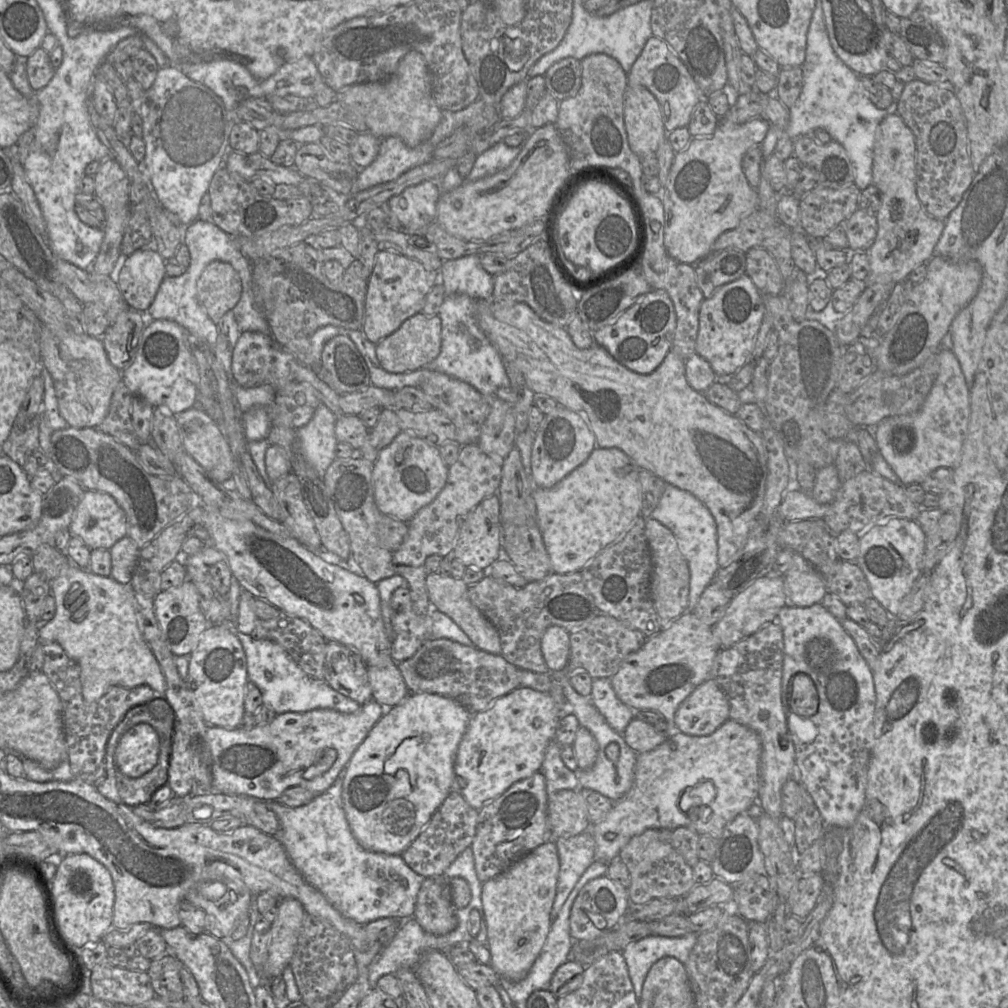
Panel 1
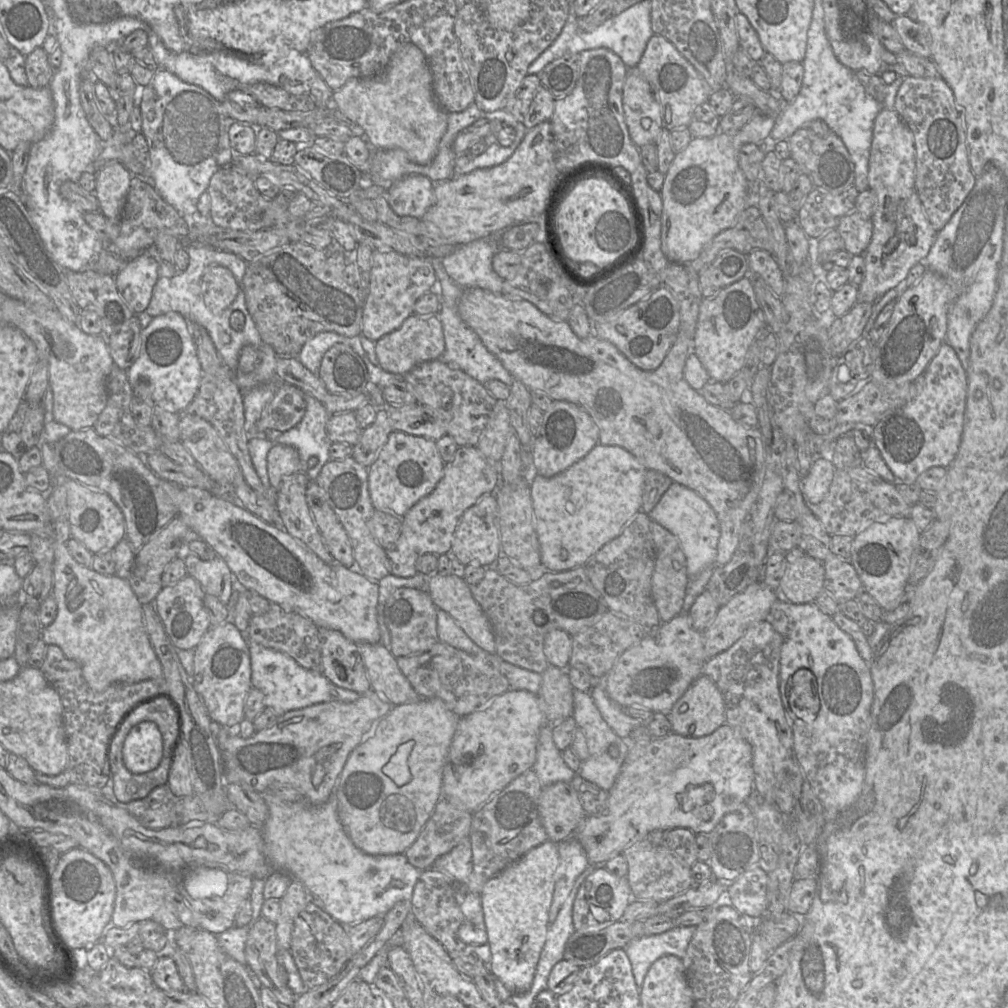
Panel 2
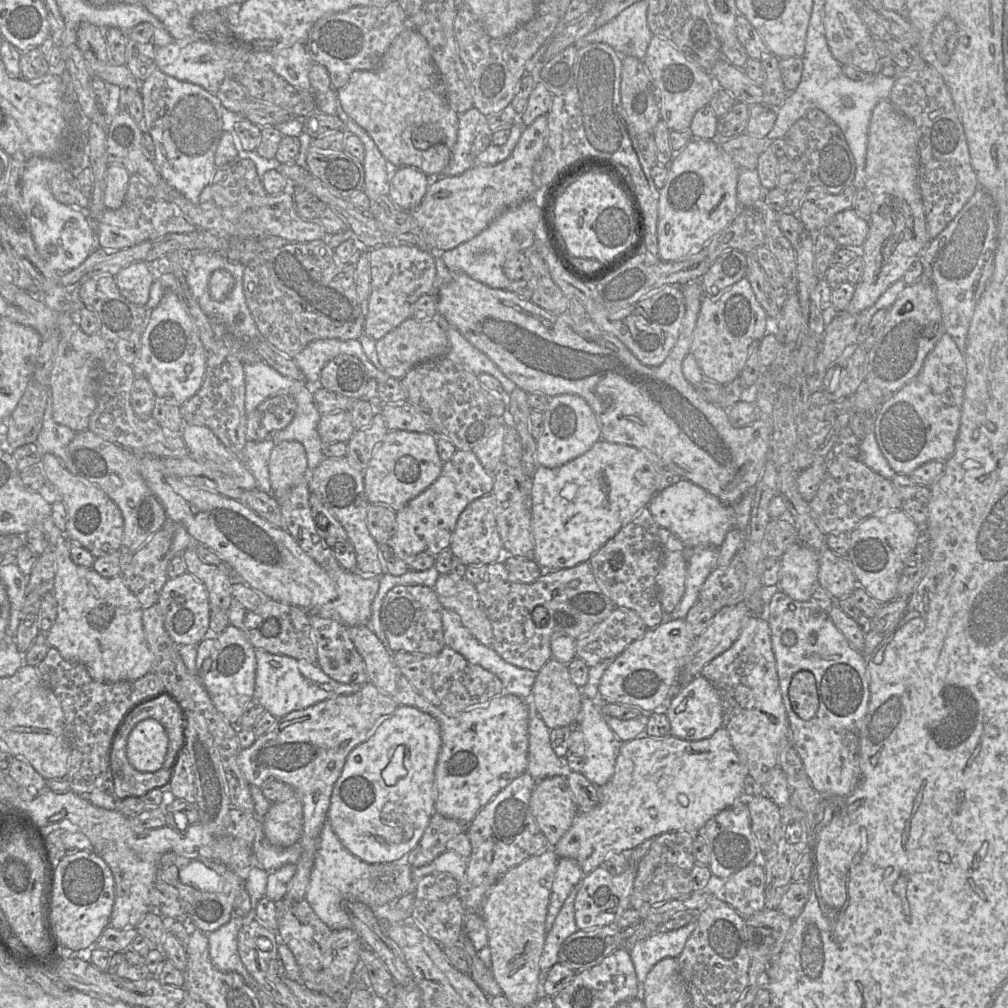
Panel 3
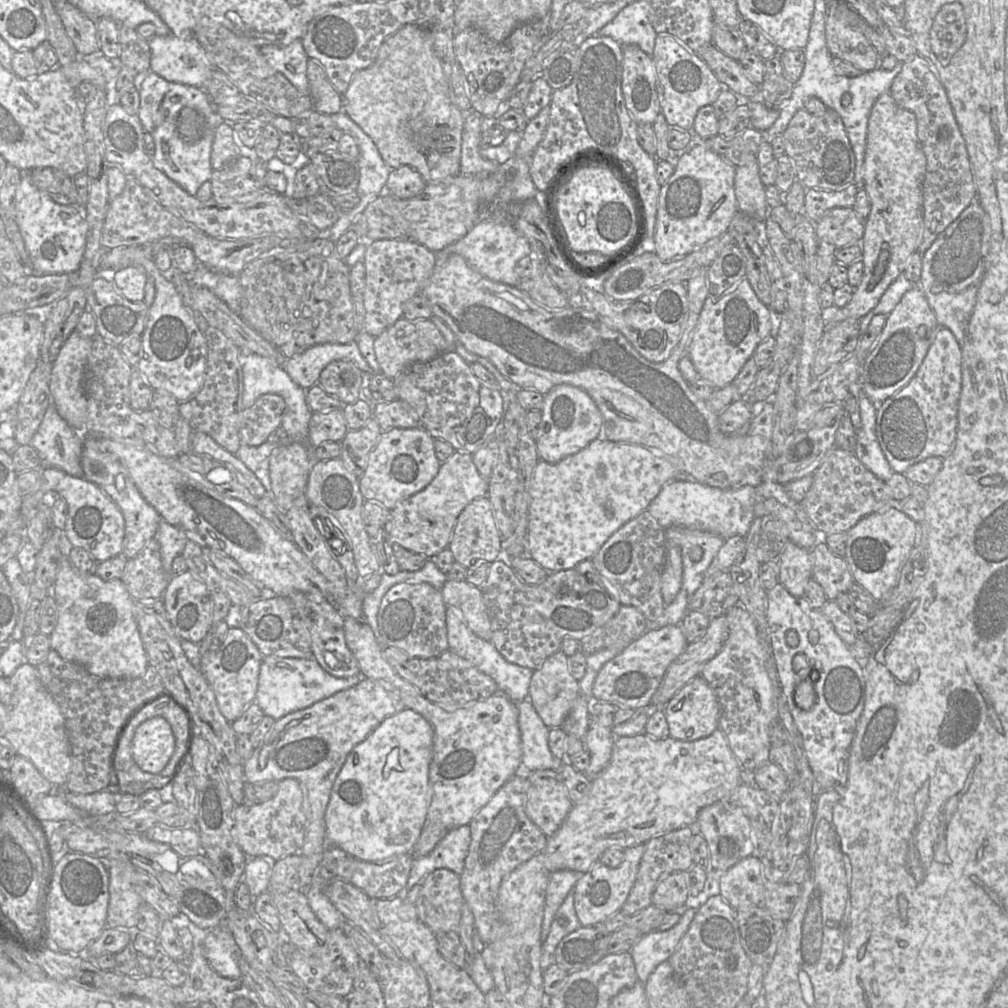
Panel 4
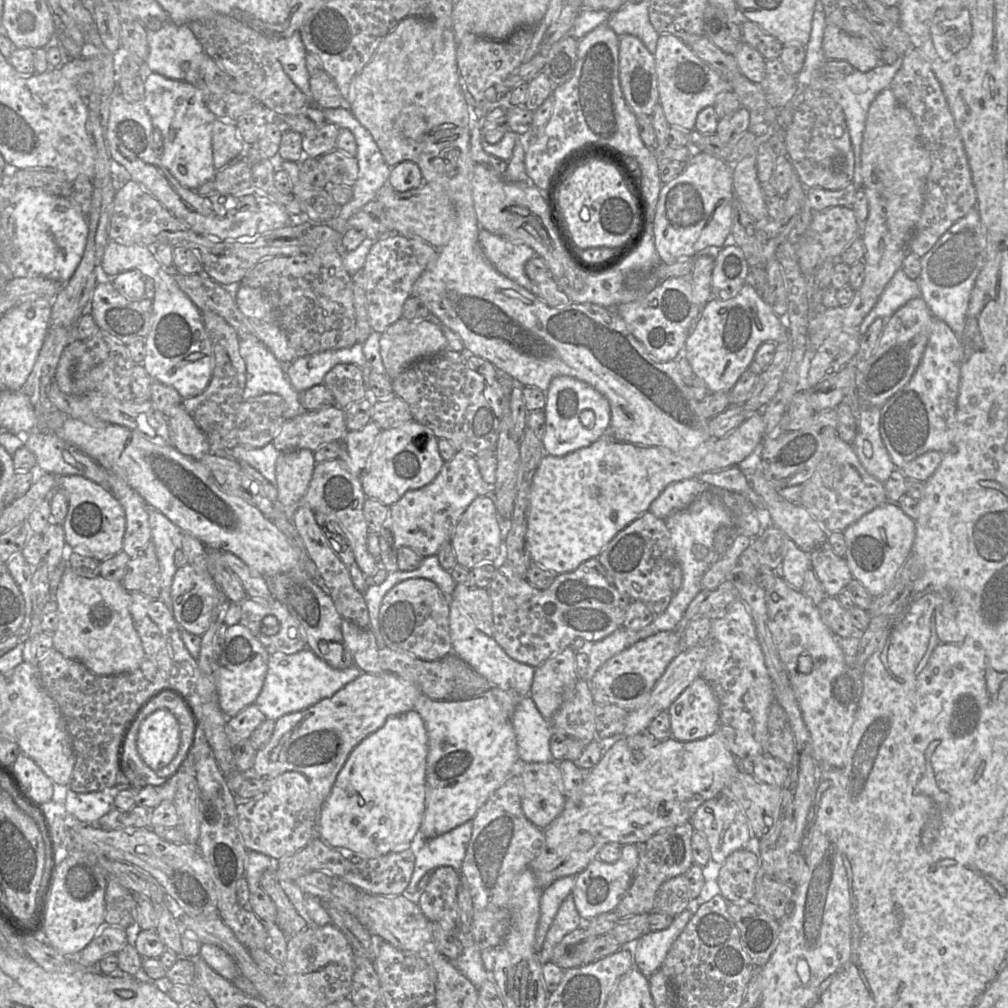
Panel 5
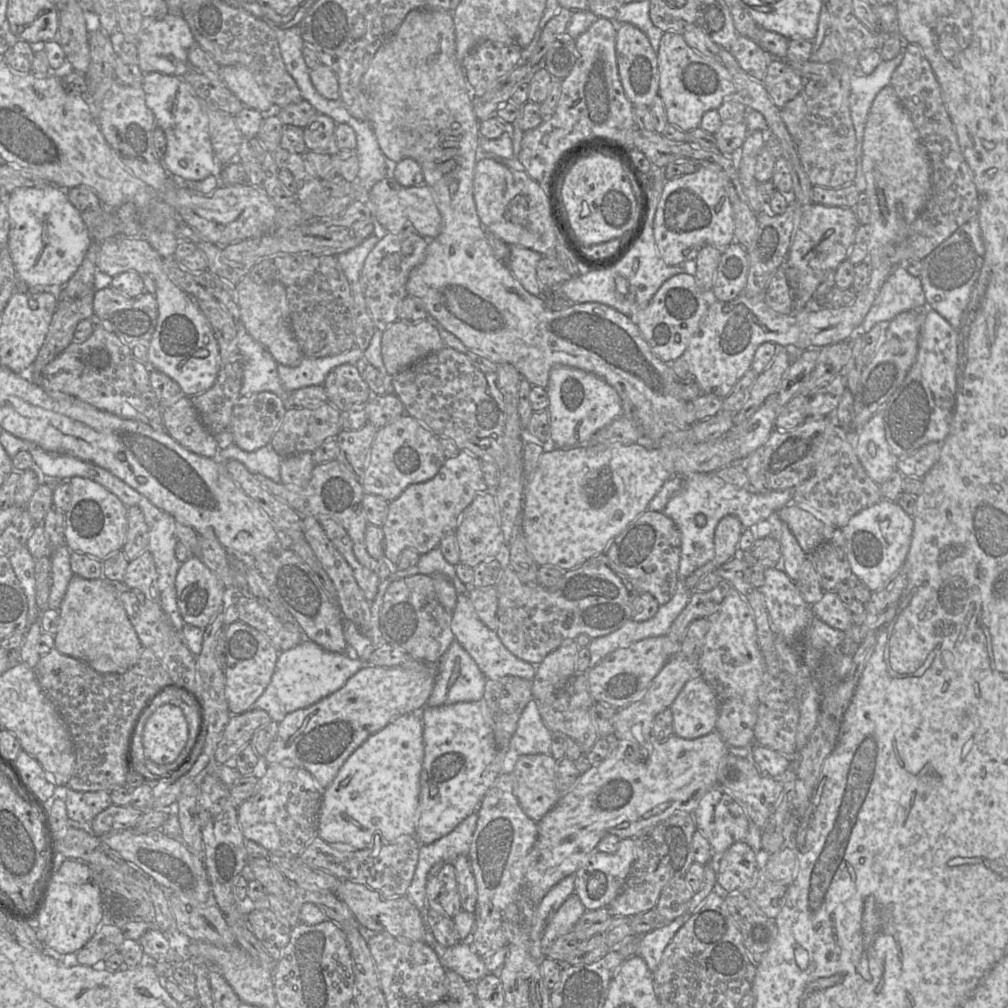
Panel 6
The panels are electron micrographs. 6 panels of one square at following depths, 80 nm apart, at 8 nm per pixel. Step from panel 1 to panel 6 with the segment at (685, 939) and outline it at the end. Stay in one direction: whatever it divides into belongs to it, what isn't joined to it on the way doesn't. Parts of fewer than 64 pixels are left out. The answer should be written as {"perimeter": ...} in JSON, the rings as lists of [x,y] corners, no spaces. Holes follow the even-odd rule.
{"perimeter":[[[685,913],[670,923],[664,923],[641,936],[637,954],[641,956],[649,970],[654,972],[662,958],[664,950],[691,914]]]}

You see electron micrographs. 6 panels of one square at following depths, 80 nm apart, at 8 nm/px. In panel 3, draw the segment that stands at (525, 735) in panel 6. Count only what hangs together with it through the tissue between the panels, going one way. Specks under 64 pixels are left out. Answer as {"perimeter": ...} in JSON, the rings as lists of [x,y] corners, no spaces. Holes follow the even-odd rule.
{"perimeter":[[[530,705],[529,715],[529,772],[535,780],[552,776],[568,776],[572,771],[565,758],[559,757],[551,745],[551,729]]]}

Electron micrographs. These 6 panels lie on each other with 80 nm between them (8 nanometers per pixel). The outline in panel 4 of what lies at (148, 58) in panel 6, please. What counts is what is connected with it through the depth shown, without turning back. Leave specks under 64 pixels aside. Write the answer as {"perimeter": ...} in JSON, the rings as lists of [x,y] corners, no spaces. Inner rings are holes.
{"perimeter":[[[153,35],[148,40],[151,50],[150,70],[164,79],[195,86],[205,91],[205,85],[214,69],[206,52],[194,35]]]}

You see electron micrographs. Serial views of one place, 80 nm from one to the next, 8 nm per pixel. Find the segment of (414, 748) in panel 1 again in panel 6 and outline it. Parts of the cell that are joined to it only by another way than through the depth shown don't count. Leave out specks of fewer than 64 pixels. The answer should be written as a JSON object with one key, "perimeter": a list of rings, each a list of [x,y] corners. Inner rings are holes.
{"perimeter":[[[418,713],[402,715],[390,722],[381,730],[369,736],[343,763],[332,783],[322,792],[322,804],[318,818],[317,835],[328,844],[342,843],[356,850],[374,849],[373,840],[376,834],[382,838],[382,845],[389,844],[403,835],[415,835],[416,813],[419,804],[420,775],[424,760],[423,723]]]}

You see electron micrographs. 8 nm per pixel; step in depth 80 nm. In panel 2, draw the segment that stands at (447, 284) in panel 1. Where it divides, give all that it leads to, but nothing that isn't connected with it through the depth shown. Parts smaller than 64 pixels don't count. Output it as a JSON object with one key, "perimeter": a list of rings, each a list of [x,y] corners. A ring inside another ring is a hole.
{"perimeter":[[[496,231],[464,245],[442,258],[450,278],[461,288],[481,288],[501,294],[504,280],[492,268],[493,256],[500,248],[503,231]]]}

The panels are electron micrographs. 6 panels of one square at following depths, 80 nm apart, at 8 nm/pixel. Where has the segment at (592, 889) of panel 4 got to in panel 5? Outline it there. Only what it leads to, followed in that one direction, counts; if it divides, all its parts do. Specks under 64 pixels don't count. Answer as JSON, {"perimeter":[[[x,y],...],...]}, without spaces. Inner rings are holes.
{"perimeter":[[[626,844],[622,846],[622,855],[616,862],[606,863],[595,858],[583,871],[576,875],[572,895],[575,907],[584,922],[602,913],[615,910],[631,884],[638,859],[638,845]]]}

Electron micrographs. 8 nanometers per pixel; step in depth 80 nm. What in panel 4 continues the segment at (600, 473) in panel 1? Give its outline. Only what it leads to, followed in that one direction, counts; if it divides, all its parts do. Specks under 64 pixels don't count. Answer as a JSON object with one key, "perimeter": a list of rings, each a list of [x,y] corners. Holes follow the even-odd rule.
{"perimeter":[[[597,438],[580,452],[558,463],[539,461],[532,475],[531,502],[528,515],[528,553],[549,572],[574,568],[592,557],[624,524],[647,510],[663,486],[680,473],[661,455],[636,444]]]}

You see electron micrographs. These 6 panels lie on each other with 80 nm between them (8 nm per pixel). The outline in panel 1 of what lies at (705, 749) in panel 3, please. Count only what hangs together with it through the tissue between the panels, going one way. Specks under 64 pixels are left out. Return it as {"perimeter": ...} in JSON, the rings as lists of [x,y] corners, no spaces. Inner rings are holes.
{"perimeter":[[[728,719],[724,724],[722,724],[714,733],[708,736],[690,736],[685,735],[683,733],[677,733],[674,736],[670,736],[667,740],[659,745],[657,748],[637,755],[636,769],[635,769],[635,778],[632,788],[627,792],[622,798],[614,802],[613,808],[607,814],[605,818],[600,820],[597,823],[592,823],[590,828],[587,831],[590,831],[595,838],[596,841],[596,852],[595,852],[595,860],[609,863],[615,859],[619,859],[619,854],[623,847],[631,840],[635,835],[640,835],[647,829],[677,829],[679,827],[688,827],[690,830],[694,830],[699,835],[710,835],[711,837],[719,840],[722,837],[723,830],[725,826],[732,821],[736,816],[743,812],[747,812],[747,810],[754,804],[755,800],[759,798],[759,778],[760,778],[760,759],[762,753],[762,745],[760,738],[756,732],[749,729],[748,727],[732,720]],[[703,782],[711,782],[715,787],[715,798],[708,805],[703,805],[703,807],[709,807],[712,810],[711,817],[706,821],[691,821],[686,813],[680,810],[679,808],[679,800],[682,797],[682,794],[688,789],[697,786]]]}

